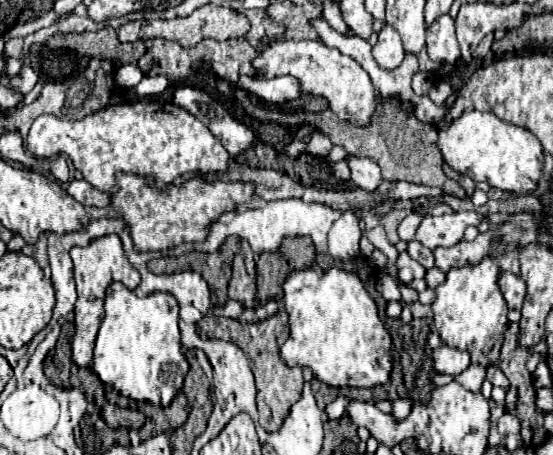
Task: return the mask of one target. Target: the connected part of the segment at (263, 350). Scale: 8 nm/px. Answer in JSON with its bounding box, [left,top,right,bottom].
[198,305,304,433]

